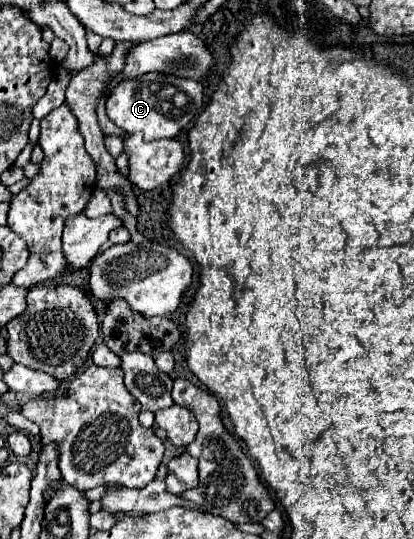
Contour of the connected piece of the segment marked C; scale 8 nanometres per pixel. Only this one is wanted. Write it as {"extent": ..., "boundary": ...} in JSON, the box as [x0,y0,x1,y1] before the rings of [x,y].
{"extent":[107,72,203,142],"boundary":[[[147,72],[135,80],[121,80],[107,96],[107,116],[125,132],[141,132],[147,142],[175,138],[203,108],[203,86],[173,74]]]}

